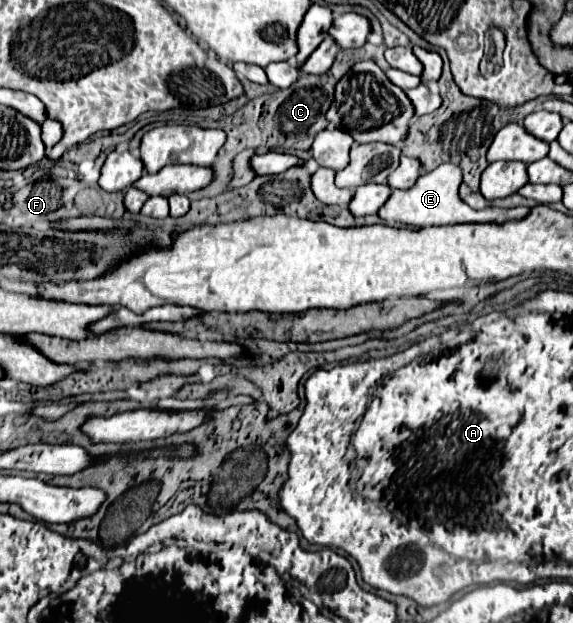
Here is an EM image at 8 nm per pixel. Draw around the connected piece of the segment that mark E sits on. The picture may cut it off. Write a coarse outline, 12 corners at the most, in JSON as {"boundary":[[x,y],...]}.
{"boundary":[[443,163],[391,191],[379,217],[413,227],[505,223],[531,208],[471,209]]}

